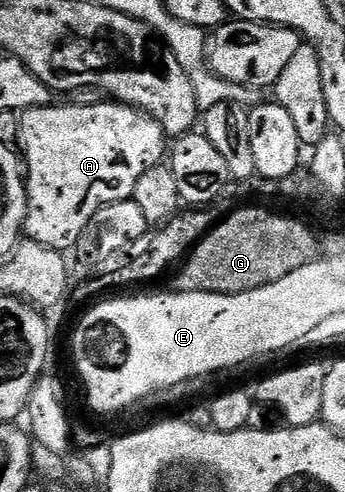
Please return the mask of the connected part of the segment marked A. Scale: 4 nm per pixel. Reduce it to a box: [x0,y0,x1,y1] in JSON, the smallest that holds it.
[18,100,164,251]

